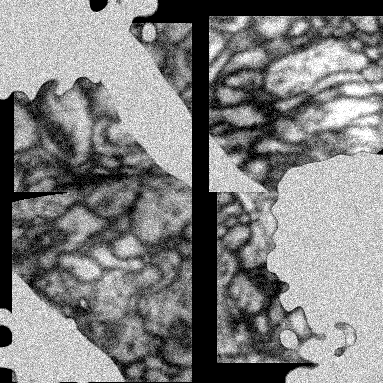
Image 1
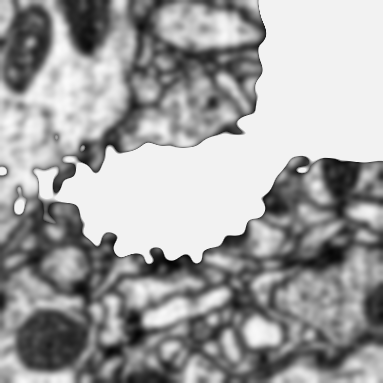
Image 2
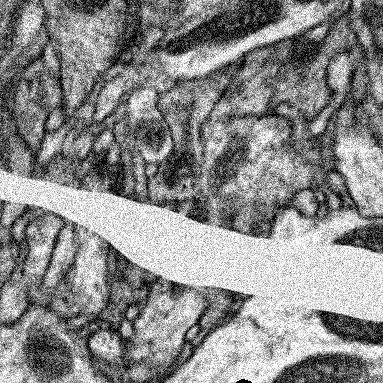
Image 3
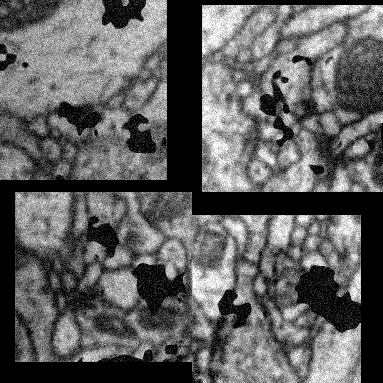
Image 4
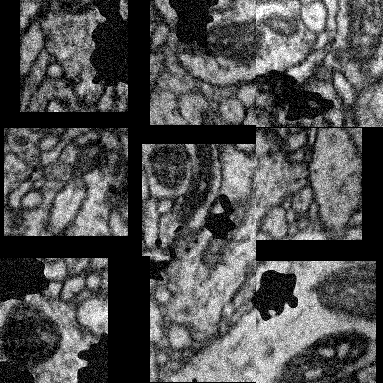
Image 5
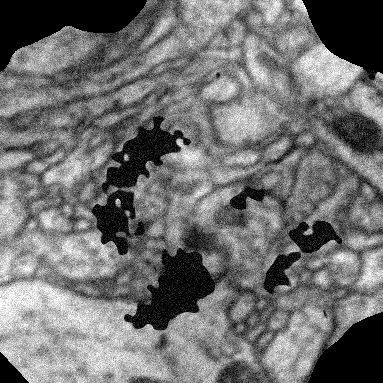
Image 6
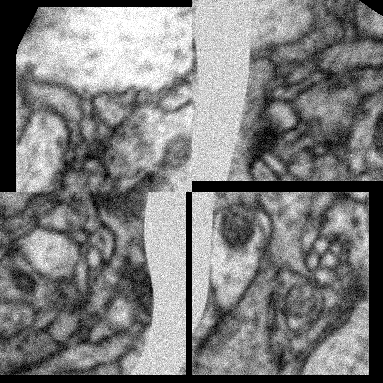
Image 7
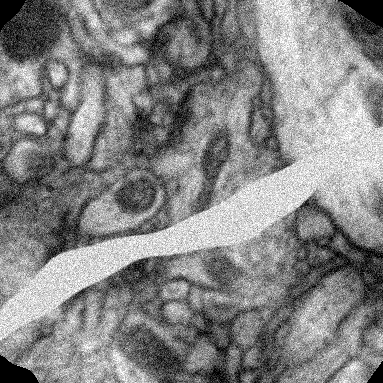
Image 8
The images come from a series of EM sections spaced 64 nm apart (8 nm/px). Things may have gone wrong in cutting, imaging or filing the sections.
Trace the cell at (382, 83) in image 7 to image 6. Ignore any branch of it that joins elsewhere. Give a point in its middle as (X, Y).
(52, 220)

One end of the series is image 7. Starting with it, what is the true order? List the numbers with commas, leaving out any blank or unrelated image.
7, 4, 8, 2, 5, 3, 1, 6

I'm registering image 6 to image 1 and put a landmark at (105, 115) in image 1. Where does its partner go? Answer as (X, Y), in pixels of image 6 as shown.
(245, 104)

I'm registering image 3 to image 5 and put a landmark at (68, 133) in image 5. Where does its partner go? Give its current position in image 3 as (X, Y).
(71, 120)

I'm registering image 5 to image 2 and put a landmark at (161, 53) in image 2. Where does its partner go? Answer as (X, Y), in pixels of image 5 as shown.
(306, 201)

